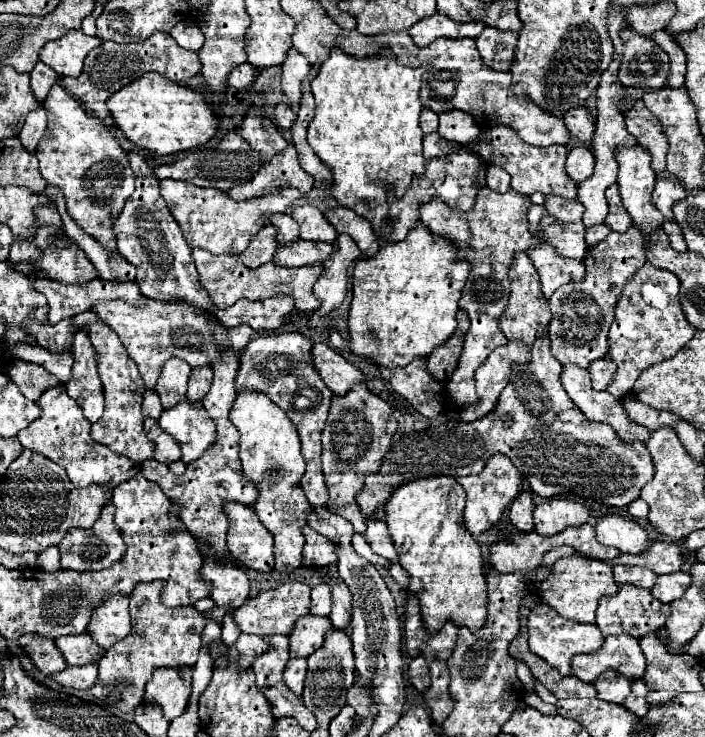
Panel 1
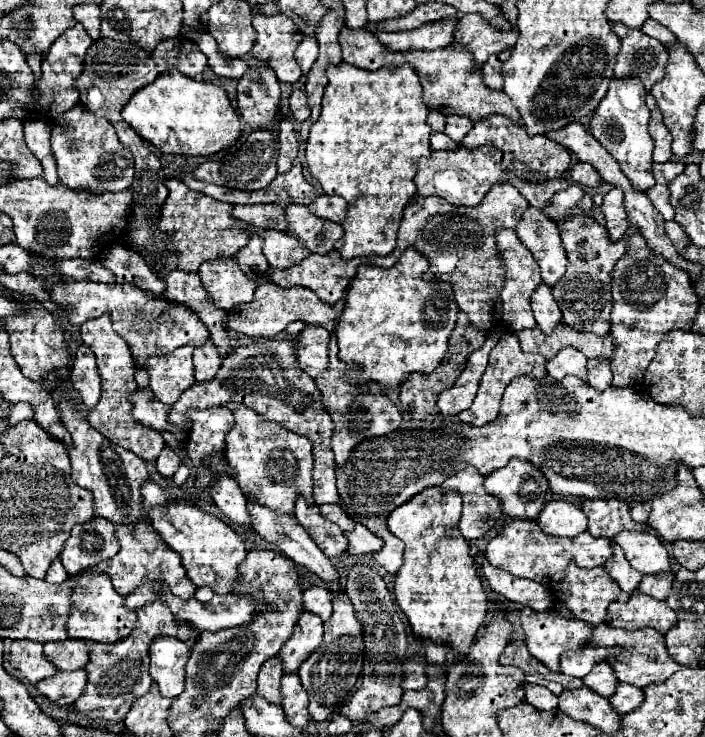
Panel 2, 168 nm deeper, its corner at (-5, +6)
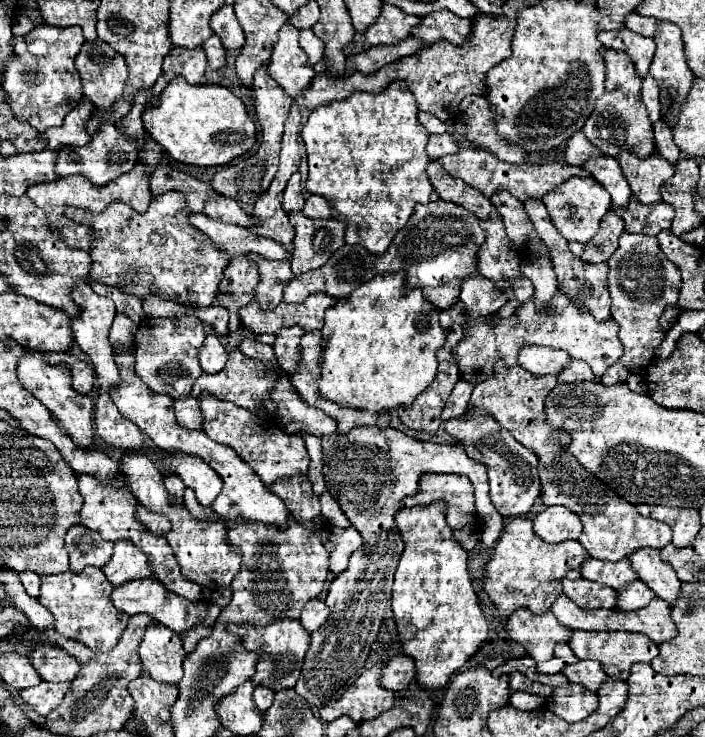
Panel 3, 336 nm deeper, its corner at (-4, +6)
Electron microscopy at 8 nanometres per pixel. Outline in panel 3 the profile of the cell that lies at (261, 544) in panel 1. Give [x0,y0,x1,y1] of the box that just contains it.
[165,453,223,507]

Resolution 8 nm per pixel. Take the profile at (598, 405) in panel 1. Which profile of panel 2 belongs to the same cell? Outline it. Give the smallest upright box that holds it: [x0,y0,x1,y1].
[546,347,586,381]

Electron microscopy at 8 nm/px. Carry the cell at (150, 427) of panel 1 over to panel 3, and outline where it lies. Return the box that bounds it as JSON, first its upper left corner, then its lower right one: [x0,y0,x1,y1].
[165,473,185,501]

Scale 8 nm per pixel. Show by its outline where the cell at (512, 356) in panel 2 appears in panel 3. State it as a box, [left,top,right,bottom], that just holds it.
[465,359,671,561]

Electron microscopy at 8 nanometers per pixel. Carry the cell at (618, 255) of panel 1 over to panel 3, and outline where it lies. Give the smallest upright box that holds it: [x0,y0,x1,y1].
[525,199,611,321]

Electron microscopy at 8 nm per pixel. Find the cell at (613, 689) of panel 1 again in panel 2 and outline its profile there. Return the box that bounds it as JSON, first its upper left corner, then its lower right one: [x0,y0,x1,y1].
[582,661,618,697]

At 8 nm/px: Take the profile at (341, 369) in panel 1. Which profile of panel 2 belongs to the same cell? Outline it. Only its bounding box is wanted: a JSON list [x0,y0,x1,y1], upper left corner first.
[296,325,330,377]

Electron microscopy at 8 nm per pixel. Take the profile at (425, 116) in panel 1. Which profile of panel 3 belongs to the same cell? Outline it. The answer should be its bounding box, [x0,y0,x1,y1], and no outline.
[419,113,447,135]

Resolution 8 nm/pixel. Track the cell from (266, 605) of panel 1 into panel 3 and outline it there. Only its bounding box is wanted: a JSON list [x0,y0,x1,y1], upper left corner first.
[113,579,219,635]

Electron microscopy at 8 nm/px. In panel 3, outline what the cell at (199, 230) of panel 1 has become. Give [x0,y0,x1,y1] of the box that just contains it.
[67,191,231,307]

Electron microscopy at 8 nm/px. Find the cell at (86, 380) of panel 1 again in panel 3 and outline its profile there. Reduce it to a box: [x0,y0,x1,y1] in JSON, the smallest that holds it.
[49,353,95,395]

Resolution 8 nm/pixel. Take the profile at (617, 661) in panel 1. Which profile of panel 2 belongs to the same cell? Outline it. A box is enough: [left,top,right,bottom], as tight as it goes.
[560,647,612,677]

